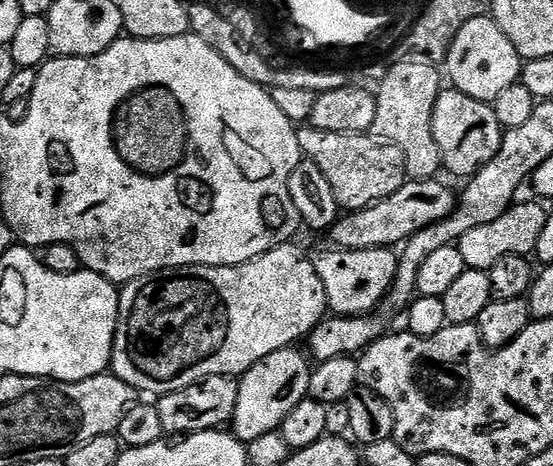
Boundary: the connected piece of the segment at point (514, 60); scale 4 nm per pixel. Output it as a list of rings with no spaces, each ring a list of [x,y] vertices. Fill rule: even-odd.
[[[491,16],[470,19],[462,31],[454,39],[448,52],[446,77],[458,91],[470,95],[470,99],[478,99],[491,103],[506,87],[517,84],[520,79],[522,59],[518,51],[514,51],[514,43],[506,39]]]

